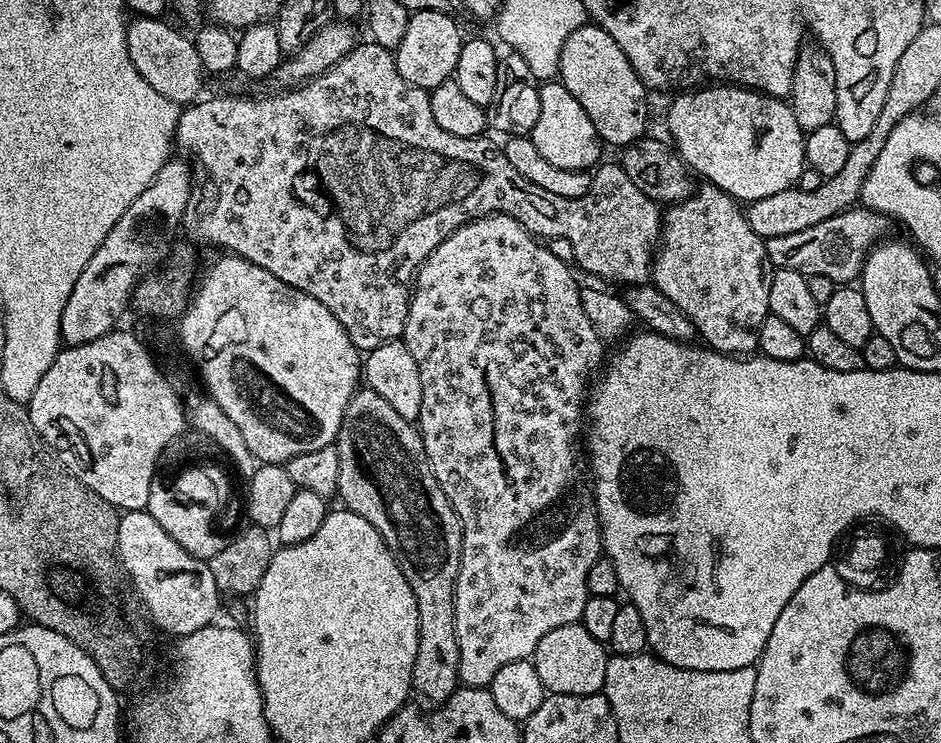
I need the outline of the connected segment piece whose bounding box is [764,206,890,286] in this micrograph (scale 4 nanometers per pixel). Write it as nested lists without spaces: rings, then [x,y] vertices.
[[[853,206],[847,212],[818,226],[810,226],[799,234],[786,234],[764,241],[764,255],[773,269],[789,268],[798,270],[806,277],[822,274],[838,286],[855,281],[864,271],[864,263],[877,242],[883,241],[888,232],[889,217],[883,212],[869,210],[863,206]]]

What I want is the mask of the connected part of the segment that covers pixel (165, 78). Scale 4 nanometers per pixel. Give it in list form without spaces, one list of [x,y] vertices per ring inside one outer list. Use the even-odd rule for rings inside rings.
[[[136,16],[129,19],[126,46],[130,54],[130,62],[134,62],[134,70],[138,70],[138,74],[142,74],[142,78],[146,78],[146,82],[150,82],[150,86],[154,86],[158,94],[162,94],[162,98],[170,98],[176,104],[187,106],[201,95],[199,94],[200,87],[204,84],[206,73],[198,58],[198,50],[193,37],[183,36],[174,25],[167,24],[166,21],[167,19],[154,16]]]

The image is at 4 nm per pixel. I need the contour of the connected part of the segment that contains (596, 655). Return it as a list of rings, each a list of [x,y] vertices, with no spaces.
[[[567,624],[558,626],[558,630],[550,630],[546,638],[542,638],[536,647],[536,653],[530,657],[538,670],[538,678],[542,678],[545,693],[578,694],[589,696],[595,692],[603,693],[606,682],[606,666],[608,665],[609,649],[598,638],[590,634],[584,625]]]

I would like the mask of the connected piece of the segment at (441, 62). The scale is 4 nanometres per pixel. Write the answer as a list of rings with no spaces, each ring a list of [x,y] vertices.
[[[422,10],[409,15],[406,34],[394,50],[398,74],[402,74],[406,82],[431,90],[455,77],[458,54],[462,54],[466,36],[460,33],[454,17],[438,10]]]

